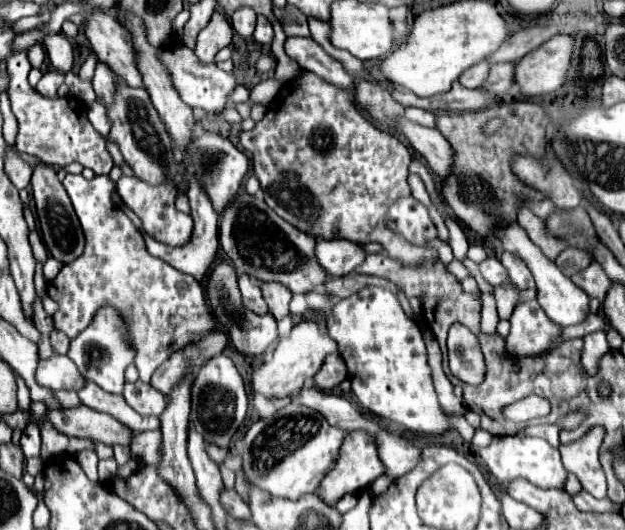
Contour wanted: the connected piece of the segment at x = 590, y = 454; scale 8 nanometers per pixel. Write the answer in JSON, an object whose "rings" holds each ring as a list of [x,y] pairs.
{"rings":[[[593,428],[589,434],[585,434],[581,440],[559,446],[563,466],[569,474],[575,474],[583,488],[595,496],[595,498],[605,498],[607,496],[607,484],[605,484],[605,474],[597,470],[599,462],[599,446],[603,440],[603,428]]]}

